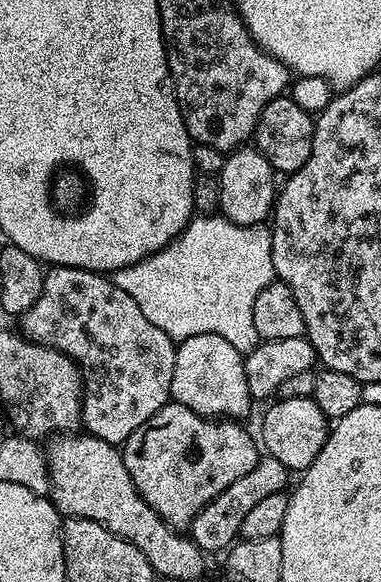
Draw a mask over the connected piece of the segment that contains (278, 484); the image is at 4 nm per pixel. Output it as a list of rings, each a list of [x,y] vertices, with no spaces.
[[[261,457],[257,461],[257,465],[253,465],[253,469],[249,469],[249,473],[245,473],[245,477],[237,477],[237,481],[233,481],[233,485],[229,485],[229,489],[225,489],[217,497],[213,497],[213,501],[209,501],[209,505],[205,505],[201,509],[201,513],[197,513],[197,517],[189,528],[189,538],[204,553],[226,552],[240,538],[241,521],[245,521],[245,517],[251,510],[264,497],[269,497],[278,491],[288,490],[287,478],[289,478],[289,472],[285,465],[281,465],[281,461]]]

